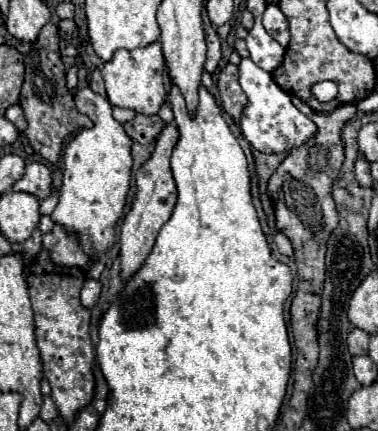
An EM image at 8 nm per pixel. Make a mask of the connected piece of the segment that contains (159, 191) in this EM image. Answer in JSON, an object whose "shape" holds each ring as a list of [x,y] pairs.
{"shape":[[[166,125],[160,137],[156,139],[156,149],[152,157],[136,173],[136,199],[120,231],[120,277],[122,281],[128,281],[144,265],[144,259],[152,251],[152,245],[156,241],[160,227],[170,219],[172,209],[176,205],[176,185],[174,185],[174,177],[170,171],[170,155],[178,139],[180,139],[178,129],[174,125]]]}

